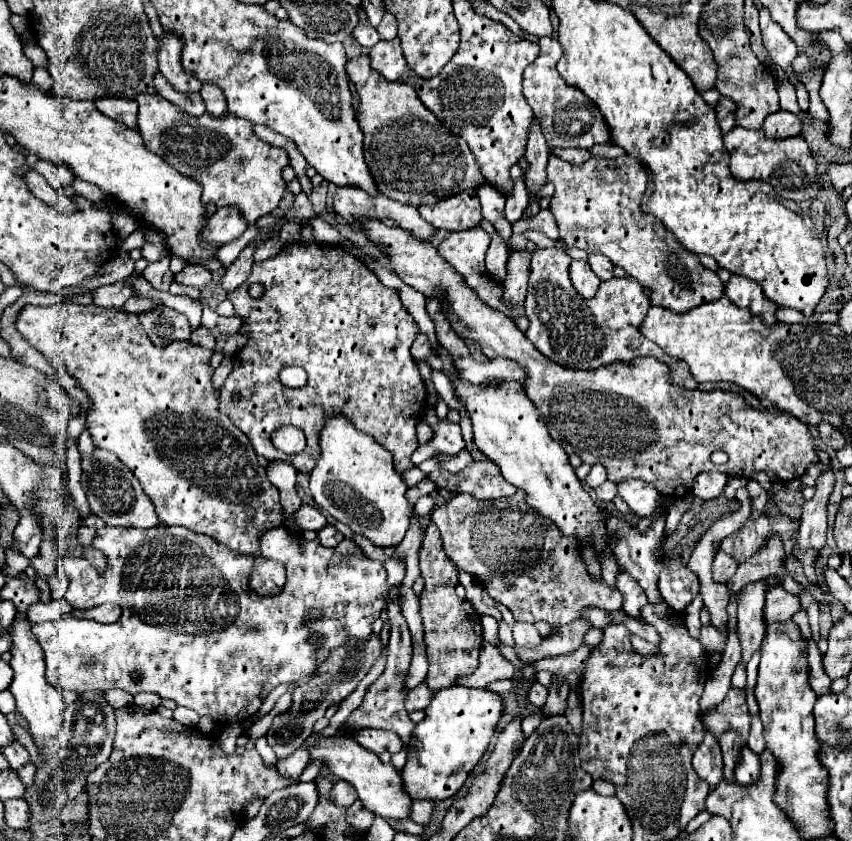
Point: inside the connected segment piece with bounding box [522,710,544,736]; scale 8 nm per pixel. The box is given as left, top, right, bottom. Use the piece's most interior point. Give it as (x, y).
(529, 725)

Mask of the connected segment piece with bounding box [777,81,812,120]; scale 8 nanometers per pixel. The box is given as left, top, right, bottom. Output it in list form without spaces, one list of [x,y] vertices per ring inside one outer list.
[[[785,81],[785,84],[779,84],[777,91],[780,106],[782,106],[784,110],[790,110],[792,114],[800,116],[802,120],[804,120],[804,118],[806,118],[806,120],[812,120],[812,116],[810,116],[808,112],[802,112],[802,110],[800,110],[800,106],[798,106],[798,102],[796,102],[796,90],[791,83]]]

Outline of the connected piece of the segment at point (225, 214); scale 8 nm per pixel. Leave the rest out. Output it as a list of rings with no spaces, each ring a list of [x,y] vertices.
[[[222,206],[214,212],[214,216],[208,220],[202,236],[208,242],[216,242],[220,246],[228,244],[230,240],[238,238],[248,228],[244,214],[236,206]]]

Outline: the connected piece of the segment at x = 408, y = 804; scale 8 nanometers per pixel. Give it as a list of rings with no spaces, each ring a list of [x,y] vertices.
[[[332,736],[332,738],[326,738],[326,740],[320,740],[310,758],[316,758],[316,760],[324,760],[324,764],[330,768],[330,772],[346,782],[350,782],[356,792],[358,792],[358,798],[360,802],[364,804],[364,808],[372,810],[376,816],[380,818],[390,818],[390,820],[408,820],[410,818],[410,812],[412,812],[412,798],[408,796],[406,788],[404,788],[404,782],[402,782],[402,776],[400,776],[400,770],[394,768],[392,764],[384,764],[380,762],[380,758],[372,752],[368,752],[364,746],[360,746],[358,742],[354,740],[346,740],[346,738],[338,738],[338,736]]]

